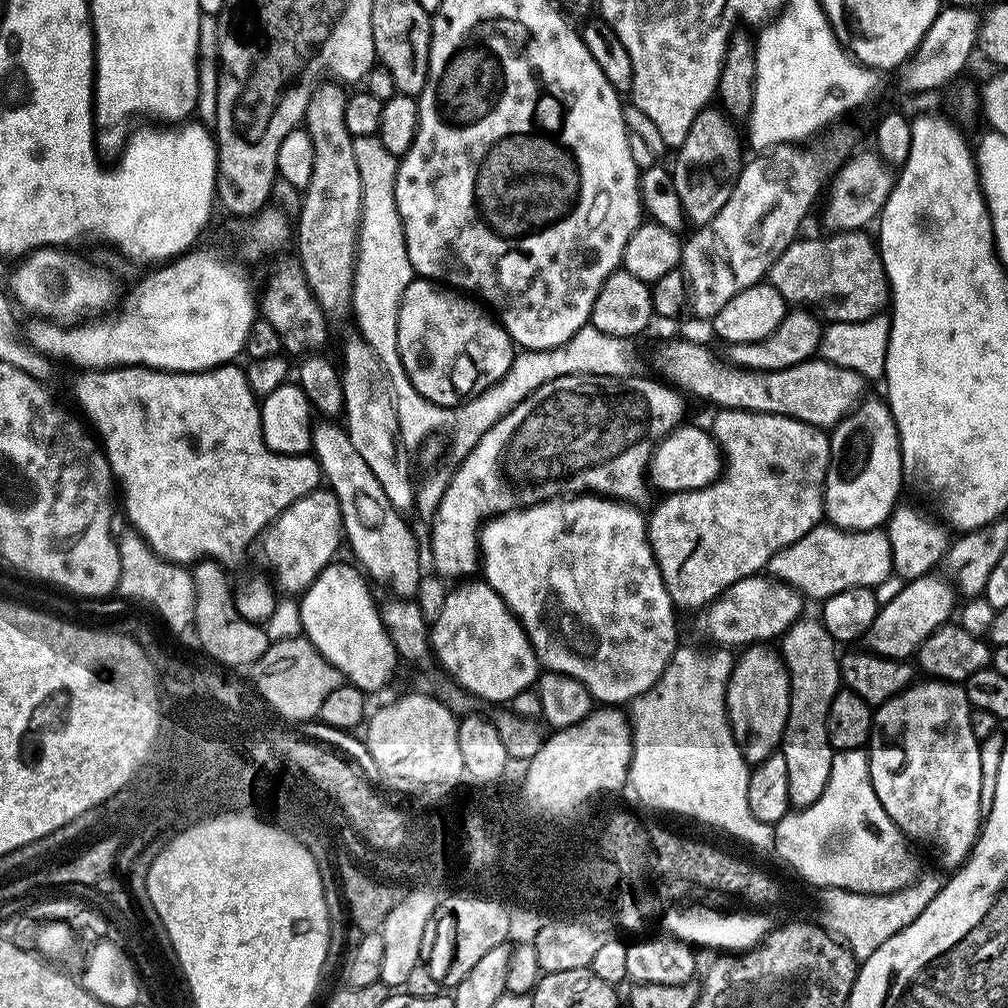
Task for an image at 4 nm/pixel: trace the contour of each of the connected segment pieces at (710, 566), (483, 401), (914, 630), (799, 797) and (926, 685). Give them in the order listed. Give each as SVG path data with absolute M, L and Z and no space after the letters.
M725 408L715 413L717 416L710 423L712 437L720 445L720 451L724 457L724 470L720 473L719 478L710 486L690 490L689 492L674 492L663 497L664 500L656 509L653 510L652 516L647 517L648 541L652 547L654 558L658 562L658 570L662 574L662 582L670 594L673 605L677 609L697 608L703 610L708 607L711 600L716 600L734 582L738 582L747 576L755 576L763 573L767 569L770 558L778 550L798 542L808 533L812 527L821 523L824 516L824 479L828 469L828 437L829 433L822 428L815 428L801 420L795 420L782 414L766 414L765 412L747 412L737 408Z
M379 135L355 137L354 150L358 158L358 174L362 174L362 214L360 240L356 243L351 315L354 320L356 316L355 331L368 343L370 350L378 354L386 370L398 414L400 443L405 449L419 449L425 440L440 434L436 432L452 432L452 452L456 458L463 458L480 441L482 434L494 426L494 422L518 406L522 398L538 390L538 386L563 376L630 376L637 371L636 356L628 345L631 343L618 336L602 334L602 330L589 322L562 346L541 352L524 350L513 355L510 370L502 380L490 385L484 392L475 393L474 398L457 404L455 408L444 408L418 394L414 382L410 382L402 366L398 350L398 310L402 294L406 294L406 286L410 286L414 279L402 218L394 198L398 158L382 146Z
M929 574L909 580L890 602L879 605L870 630L862 637L867 651L891 660L915 657L919 648L935 631L953 619L958 608L958 593L943 575Z
M808 619L796 620L778 640L778 651L790 682L790 710L786 718L782 751L786 758L793 809L818 802L818 798L822 798L822 790L826 790L826 782L830 782L830 762L834 749L828 737L828 715L834 698L842 690L837 641L833 640L819 619Z
M924 678L924 681L913 682L904 691L890 697L885 704L875 709L872 718L872 734L868 738L866 751L868 753L868 765L870 766L870 778L874 782L874 794L878 794L878 802L882 802L882 810L890 814L892 821L900 827L903 834L913 845L921 844L929 848L940 859L940 864L947 870L955 870L964 863L972 854L972 848L976 845L976 837L979 836L982 827L982 815L979 810L979 794L982 787L982 758L980 757L980 741L974 738L974 730L970 730L970 718L972 708L968 702L968 696L964 693L959 683L948 683L947 680Z

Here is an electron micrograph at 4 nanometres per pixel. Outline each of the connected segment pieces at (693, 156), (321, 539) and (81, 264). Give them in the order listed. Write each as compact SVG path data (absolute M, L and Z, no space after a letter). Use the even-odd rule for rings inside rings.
M716 106L706 107L699 112L686 134L685 142L676 150L676 160L670 170L672 185L682 202L685 219L694 226L708 224L717 216L730 198L740 176L744 165L744 144L741 133L739 136L735 127L737 125L731 117L725 115L723 109Z
M321 486L286 506L286 510L282 510L282 514L278 514L278 518L264 529L258 549L264 555L269 570L276 575L275 587L281 593L302 594L312 585L316 575L337 559L336 551L340 544L342 548L343 540L342 510L338 506L338 498L331 488Z
M49 246L46 248L35 248L32 252L28 253L27 256L23 257L19 261L20 264L17 266L16 269L12 272L12 277L8 280L8 286L6 286L7 291L11 293L14 297L15 303L19 305L21 304L22 307L25 308L28 312L33 312L31 315L36 318L43 318L46 320L52 320L55 324L63 324L65 326L71 326L73 324L82 324L85 323L93 318L99 317L101 314L107 313L104 312L107 310L108 307L111 306L112 303L116 300L116 280L114 277L111 276L110 273L107 272L104 268L91 268L90 265L87 264L86 261L83 260L80 256L75 256L74 253L68 252L72 250L65 250L63 247L60 246Z

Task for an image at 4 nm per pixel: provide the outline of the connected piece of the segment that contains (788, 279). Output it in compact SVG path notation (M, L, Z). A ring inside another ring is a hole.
M864 230L855 232L837 232L829 235L829 240L804 240L797 238L792 241L782 254L770 266L766 277L767 283L782 294L792 306L807 306L820 317L821 321L831 323L862 322L885 311L890 300L888 279L884 273L884 264L880 260L877 245L868 237L869 233Z

